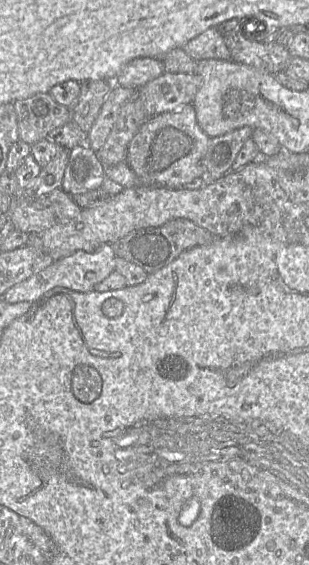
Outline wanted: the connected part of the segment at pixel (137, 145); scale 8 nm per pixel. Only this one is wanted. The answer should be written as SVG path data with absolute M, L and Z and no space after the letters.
M187 104L175 111L153 116L144 123L129 144L126 162L144 186L182 188L203 176L203 158L209 142L210 137L198 124L193 104Z

